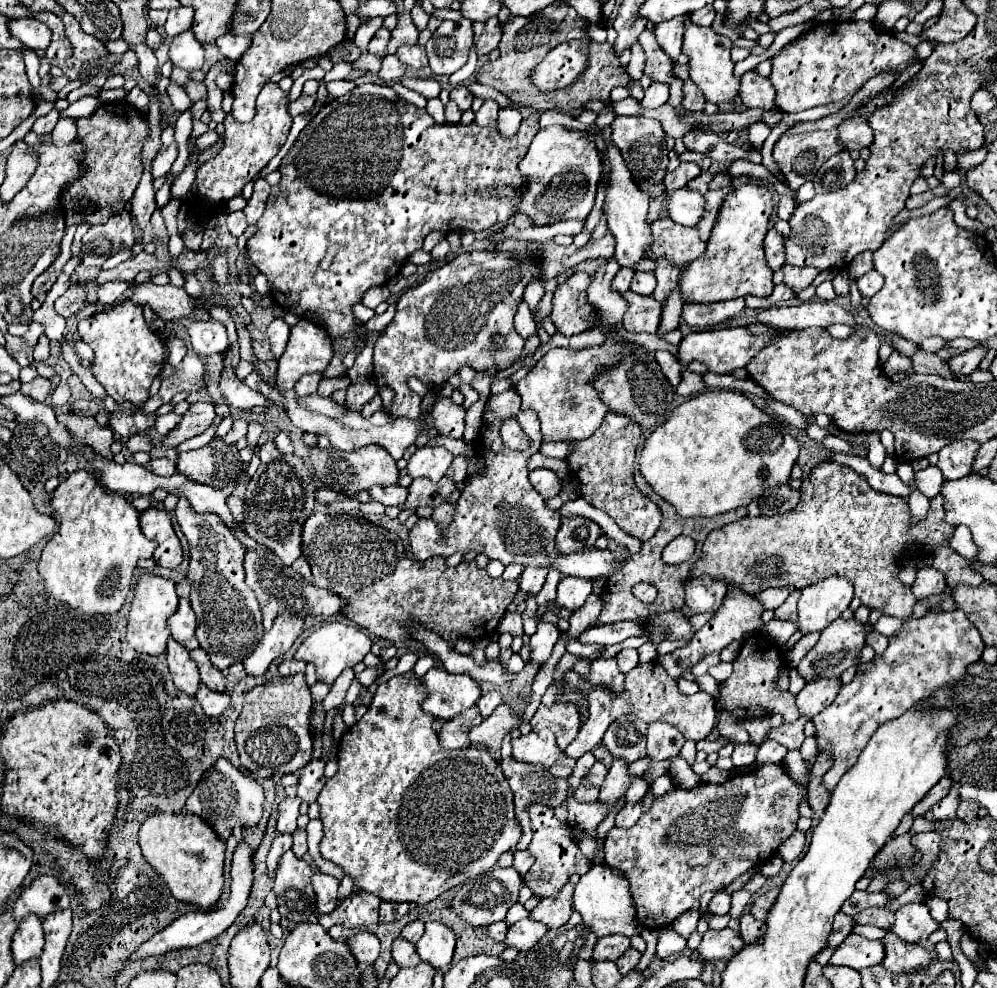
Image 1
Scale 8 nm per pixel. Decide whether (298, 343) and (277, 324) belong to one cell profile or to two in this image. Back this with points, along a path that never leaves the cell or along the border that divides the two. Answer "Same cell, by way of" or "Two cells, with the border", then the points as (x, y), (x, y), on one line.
Two cells, with the border (277, 360), (282, 356), (282, 353), (284, 353), (284, 351), (286, 350), (291, 328)

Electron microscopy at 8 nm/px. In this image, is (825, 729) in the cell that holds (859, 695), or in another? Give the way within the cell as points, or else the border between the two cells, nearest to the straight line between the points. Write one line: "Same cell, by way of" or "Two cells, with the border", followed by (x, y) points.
Same cell, by way of (841, 713)

